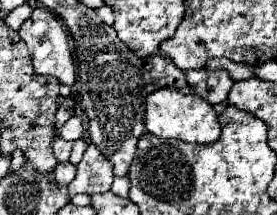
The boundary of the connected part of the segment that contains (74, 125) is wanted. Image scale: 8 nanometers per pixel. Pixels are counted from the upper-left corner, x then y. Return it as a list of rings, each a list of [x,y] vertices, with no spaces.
[[[73,116],[63,124],[63,128],[57,130],[57,136],[61,136],[63,140],[77,140],[83,136],[83,132],[85,132],[85,128],[83,128],[81,120],[77,116]]]

